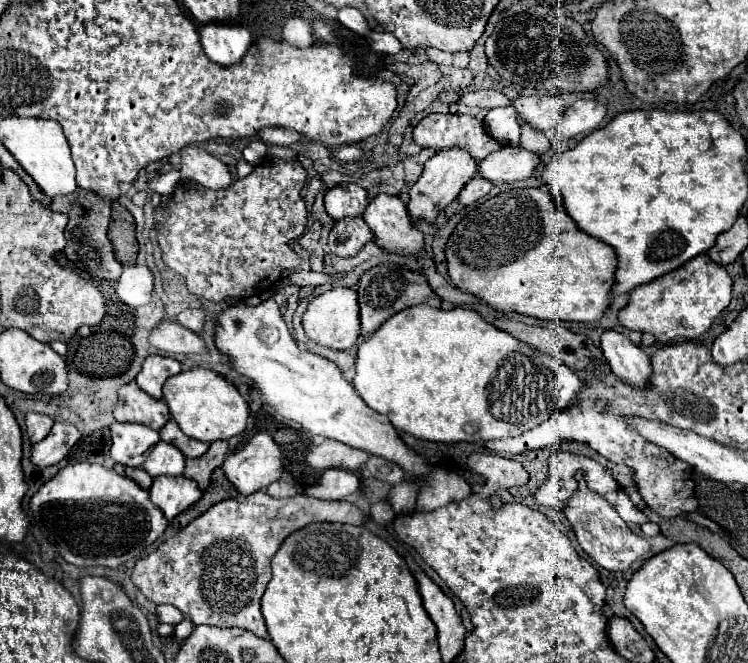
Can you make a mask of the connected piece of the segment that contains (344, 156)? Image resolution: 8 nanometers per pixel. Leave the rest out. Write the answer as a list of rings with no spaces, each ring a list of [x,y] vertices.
[[[344,144],[344,146],[336,146],[332,148],[332,152],[336,154],[336,158],[344,160],[344,162],[356,162],[362,156],[360,144]]]

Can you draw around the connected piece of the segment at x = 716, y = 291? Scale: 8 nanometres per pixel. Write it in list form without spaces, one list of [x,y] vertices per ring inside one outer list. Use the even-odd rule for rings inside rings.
[[[698,254],[694,260],[688,260],[674,272],[658,276],[656,280],[646,282],[644,286],[632,290],[628,304],[618,312],[618,322],[628,330],[652,334],[656,338],[656,344],[672,344],[676,340],[698,340],[712,326],[718,314],[730,304],[730,292],[732,292],[732,280],[726,274],[726,270],[714,264],[706,254]]]

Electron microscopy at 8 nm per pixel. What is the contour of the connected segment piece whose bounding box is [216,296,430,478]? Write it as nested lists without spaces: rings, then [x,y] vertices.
[[[274,296],[258,306],[246,306],[244,302],[228,306],[218,316],[216,346],[230,358],[230,366],[236,372],[248,376],[260,388],[264,402],[310,434],[324,434],[326,438],[334,438],[368,454],[398,462],[418,478],[430,472],[426,460],[406,448],[390,420],[364,404],[354,386],[342,378],[340,368],[334,362],[298,348],[280,316]]]

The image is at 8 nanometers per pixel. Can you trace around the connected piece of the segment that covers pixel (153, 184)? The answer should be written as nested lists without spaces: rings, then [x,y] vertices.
[[[174,170],[174,172],[162,174],[162,176],[154,178],[154,180],[150,180],[148,182],[148,188],[154,190],[154,192],[158,192],[158,194],[172,194],[178,182],[180,182],[180,172]]]

